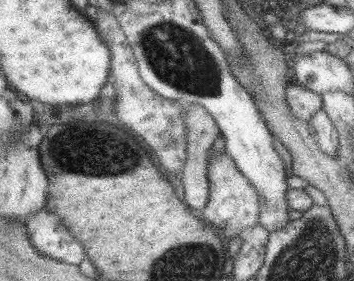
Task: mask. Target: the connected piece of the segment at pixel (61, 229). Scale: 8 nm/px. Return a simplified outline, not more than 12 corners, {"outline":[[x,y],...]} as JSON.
{"outline":[[59,212],[28,221],[41,254],[81,265],[87,249]]}

